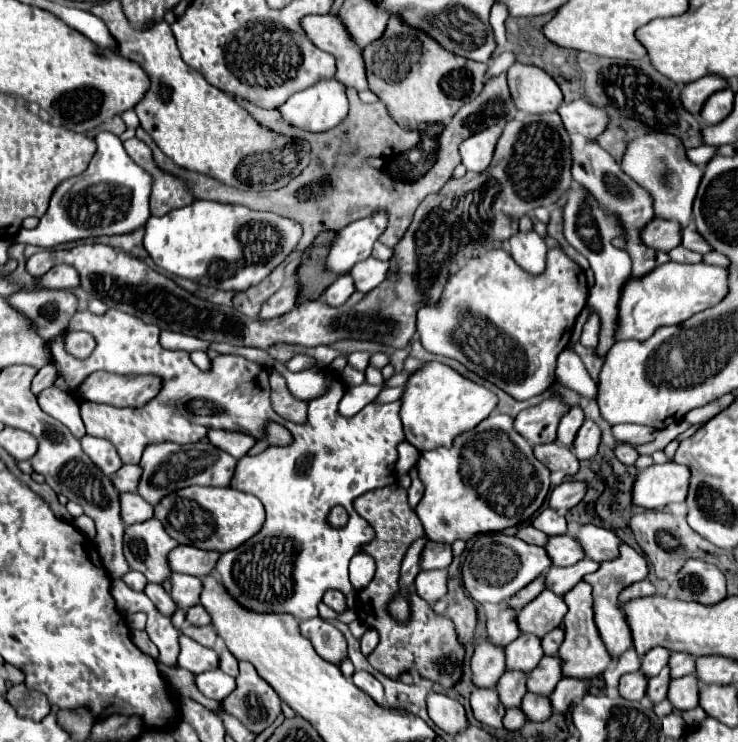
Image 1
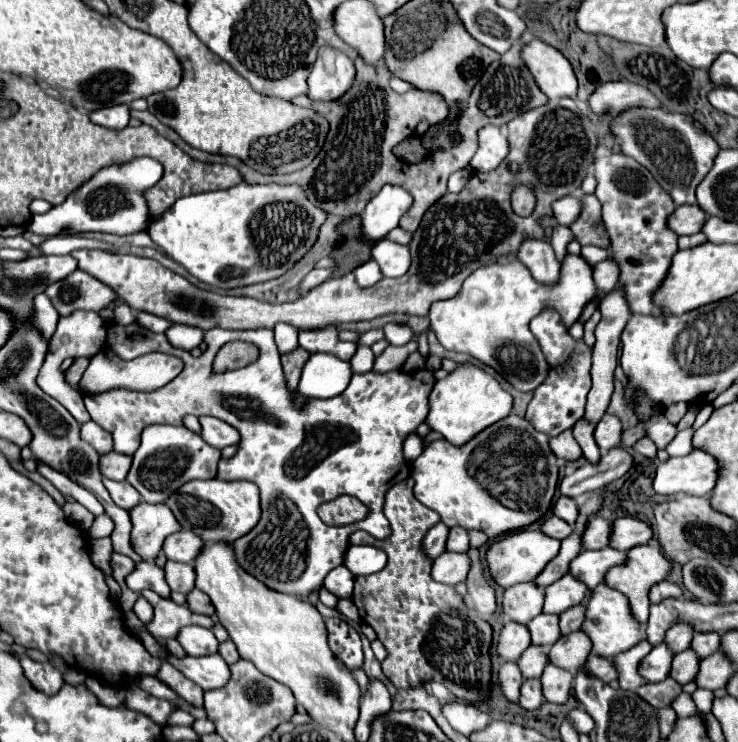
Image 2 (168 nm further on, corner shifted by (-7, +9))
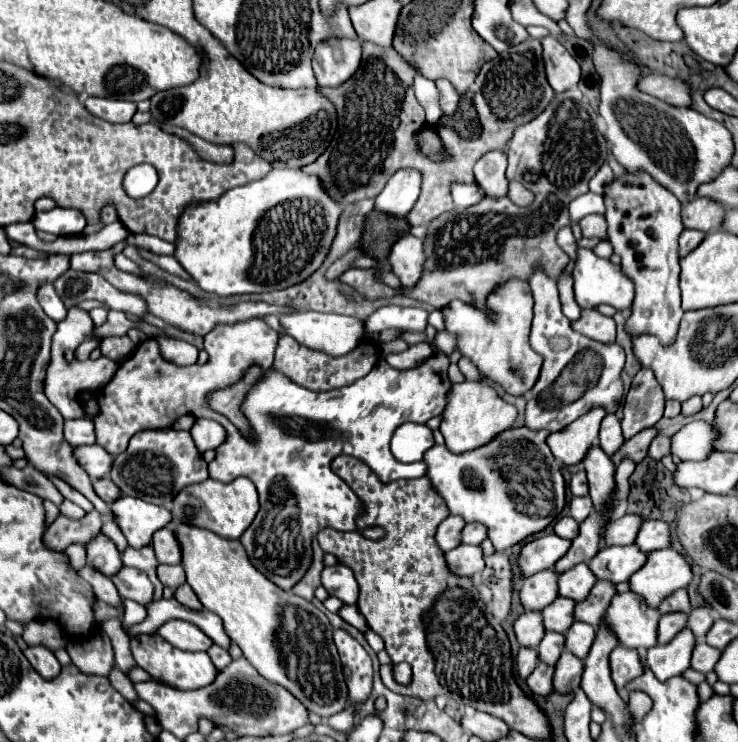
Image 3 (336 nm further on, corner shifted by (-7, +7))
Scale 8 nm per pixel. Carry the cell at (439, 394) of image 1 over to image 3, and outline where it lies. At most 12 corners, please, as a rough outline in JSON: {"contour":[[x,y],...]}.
{"contour":[[486,381],[452,385],[440,431],[466,453],[510,429],[516,407]]}

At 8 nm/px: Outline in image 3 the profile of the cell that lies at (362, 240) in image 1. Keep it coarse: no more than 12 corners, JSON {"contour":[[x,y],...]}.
{"contour":[[398,169],[376,197],[376,209],[408,215],[422,173]]}

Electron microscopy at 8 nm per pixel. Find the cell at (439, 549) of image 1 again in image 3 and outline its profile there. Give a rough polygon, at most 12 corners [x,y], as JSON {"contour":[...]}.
{"contour":[[468,523],[462,543],[480,545],[488,537],[482,523]]}

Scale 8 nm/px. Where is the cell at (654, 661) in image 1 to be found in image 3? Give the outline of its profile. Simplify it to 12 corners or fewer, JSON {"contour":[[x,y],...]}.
{"contour":[[694,607],[688,627],[696,631],[696,639],[704,639],[714,619],[712,607]]}

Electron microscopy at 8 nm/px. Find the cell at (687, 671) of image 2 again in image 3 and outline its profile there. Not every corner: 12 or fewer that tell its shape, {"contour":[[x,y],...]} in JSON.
{"contour":[[698,643],[692,667],[700,673],[714,671],[722,651]]}

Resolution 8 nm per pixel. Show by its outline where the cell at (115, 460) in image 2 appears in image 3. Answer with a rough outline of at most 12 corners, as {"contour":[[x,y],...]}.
{"contour":[[80,445],[72,453],[90,479],[106,477],[112,457],[100,445]]}

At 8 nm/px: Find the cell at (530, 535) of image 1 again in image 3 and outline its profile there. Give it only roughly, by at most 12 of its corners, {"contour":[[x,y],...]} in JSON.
{"contour":[[562,517],[554,533],[574,539],[580,533],[580,523],[574,517]]}

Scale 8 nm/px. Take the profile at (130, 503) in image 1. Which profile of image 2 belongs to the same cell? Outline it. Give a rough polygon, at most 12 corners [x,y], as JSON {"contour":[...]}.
{"contour":[[104,479],[112,501],[126,511],[142,501],[128,481]]}

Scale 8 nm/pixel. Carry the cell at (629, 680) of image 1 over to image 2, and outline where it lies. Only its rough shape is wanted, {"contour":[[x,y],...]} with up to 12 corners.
{"contour":[[666,643],[654,647],[638,673],[648,683],[668,677],[672,651]]}

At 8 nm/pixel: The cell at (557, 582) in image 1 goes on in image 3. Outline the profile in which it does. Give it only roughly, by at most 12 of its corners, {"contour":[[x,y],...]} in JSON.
{"contour":[[638,545],[598,551],[590,567],[598,579],[622,583],[644,567]]}

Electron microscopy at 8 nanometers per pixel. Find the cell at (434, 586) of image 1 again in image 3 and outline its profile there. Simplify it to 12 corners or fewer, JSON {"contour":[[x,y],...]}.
{"contour":[[460,545],[446,553],[456,575],[484,569],[480,545]]}

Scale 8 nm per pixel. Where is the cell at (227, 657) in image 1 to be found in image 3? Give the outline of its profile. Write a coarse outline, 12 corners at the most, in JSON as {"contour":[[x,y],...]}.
{"contour":[[212,645],[206,653],[210,655],[218,671],[232,661],[230,653],[222,647]]}

